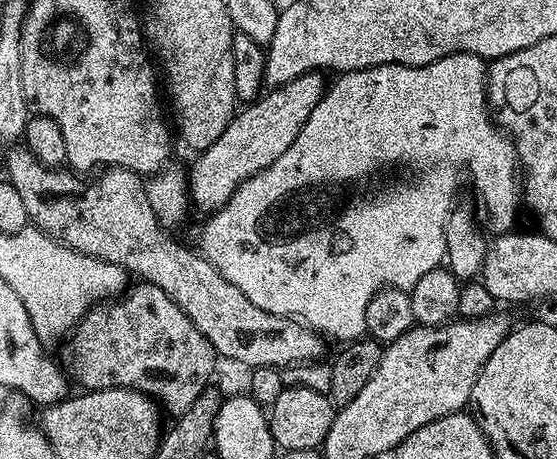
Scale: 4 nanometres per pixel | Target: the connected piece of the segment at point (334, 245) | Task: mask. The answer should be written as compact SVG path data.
M451 53L448 57L437 59L428 65L421 67L409 67L408 65L378 65L372 69L355 69L351 73L345 73L334 78L336 81L330 82L329 88L324 92L321 103L317 103L317 107L313 107L313 115L309 115L309 119L305 123L305 127L301 127L301 135L297 135L297 139L293 139L293 147L289 147L289 151L285 151L285 155L281 155L281 159L277 159L277 163L269 163L269 167L265 167L265 171L261 171L257 175L253 175L245 183L241 183L241 187L237 187L237 191L229 199L229 203L225 203L216 209L214 213L206 218L207 221L203 225L203 230L199 233L198 252L207 258L209 263L213 263L213 267L217 267L217 271L221 275L225 275L225 279L229 279L229 283L233 283L237 287L241 287L241 292L245 294L245 299L250 299L252 303L257 303L257 307L261 307L261 311L269 311L273 315L281 315L282 317L294 317L302 319L306 324L317 327L318 332L324 338L336 337L339 343L350 343L360 340L367 333L365 327L365 309L369 307L369 299L373 299L373 295L377 295L377 291L388 287L393 289L402 289L409 291L417 283L417 279L421 279L421 275L428 274L429 271L440 268L444 264L447 255L447 240L445 239L445 231L447 230L447 215L452 209L456 208L457 201L455 196L459 193L459 181L463 181L467 176L471 176L471 185L479 192L479 201L487 208L487 217L493 224L499 228L499 231L507 231L512 228L511 225L515 221L515 212L521 209L521 166L519 156L515 150L515 143L495 124L488 108L487 108L487 65L484 58L478 57L476 53Z

